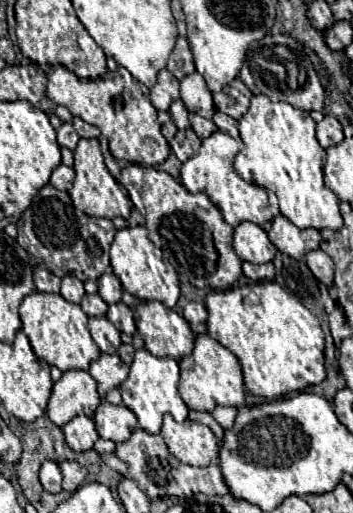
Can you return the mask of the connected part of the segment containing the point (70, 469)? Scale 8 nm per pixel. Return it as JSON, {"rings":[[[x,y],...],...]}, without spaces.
{"rings":[[[63,461],[61,471],[63,471],[63,489],[67,489],[69,493],[73,493],[73,489],[77,489],[77,485],[81,485],[87,479],[85,465],[77,461]]]}

